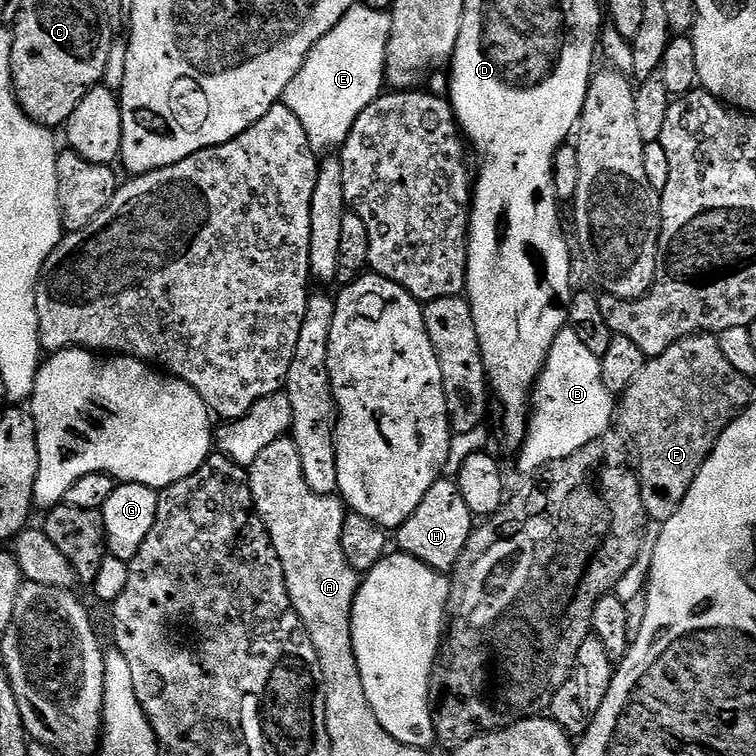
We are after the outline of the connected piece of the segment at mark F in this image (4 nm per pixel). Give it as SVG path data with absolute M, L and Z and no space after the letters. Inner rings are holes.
M712 334L687 336L674 342L666 354L645 359L644 369L619 397L618 424L634 445L639 459L640 456L644 459L644 465L641 463L638 468L640 489L644 511L651 519L653 516L657 522L669 520L678 506L682 506L694 478L710 458L718 438L726 435L730 422L739 420L753 403L752 384L749 377L738 374L738 370L730 366L726 354L722 354L719 339Z

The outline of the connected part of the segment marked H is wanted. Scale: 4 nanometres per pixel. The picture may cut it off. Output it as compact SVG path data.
M448 479L436 480L418 510L394 532L395 543L396 540L400 543L399 551L405 557L418 560L423 567L432 568L441 574L451 573L455 569L474 531L474 517L470 506L466 504L466 498L460 493L459 483L455 479Z

